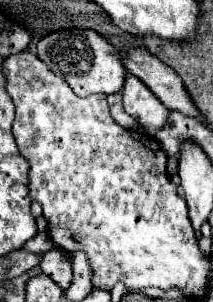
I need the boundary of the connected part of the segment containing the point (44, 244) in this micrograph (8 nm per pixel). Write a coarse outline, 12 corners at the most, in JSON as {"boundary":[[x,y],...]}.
{"boundary":[[47,233],[29,239],[25,249],[27,253],[49,251],[51,245]]}

